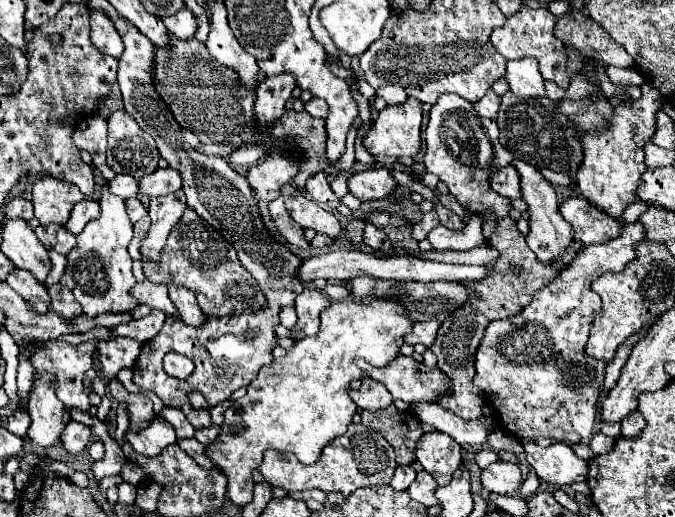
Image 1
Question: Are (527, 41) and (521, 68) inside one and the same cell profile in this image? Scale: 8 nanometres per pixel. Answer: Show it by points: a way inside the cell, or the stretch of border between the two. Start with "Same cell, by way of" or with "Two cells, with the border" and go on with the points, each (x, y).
Two cells, with the border (507, 61), (523, 59), (526, 57), (534, 58), (535, 60), (538, 60), (540, 73), (542, 74), (542, 77), (545, 80)

